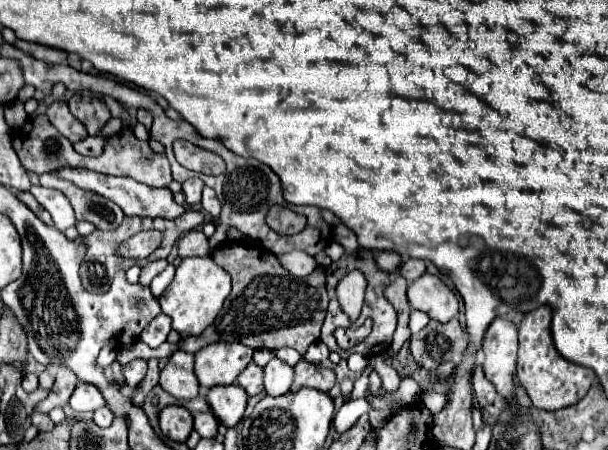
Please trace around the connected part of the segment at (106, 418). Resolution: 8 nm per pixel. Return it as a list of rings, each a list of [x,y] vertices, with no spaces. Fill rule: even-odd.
[[[102,407],[102,409],[94,411],[94,417],[92,417],[92,419],[94,419],[94,423],[96,423],[98,427],[110,427],[114,415],[112,415],[112,411],[110,411],[108,407]]]

